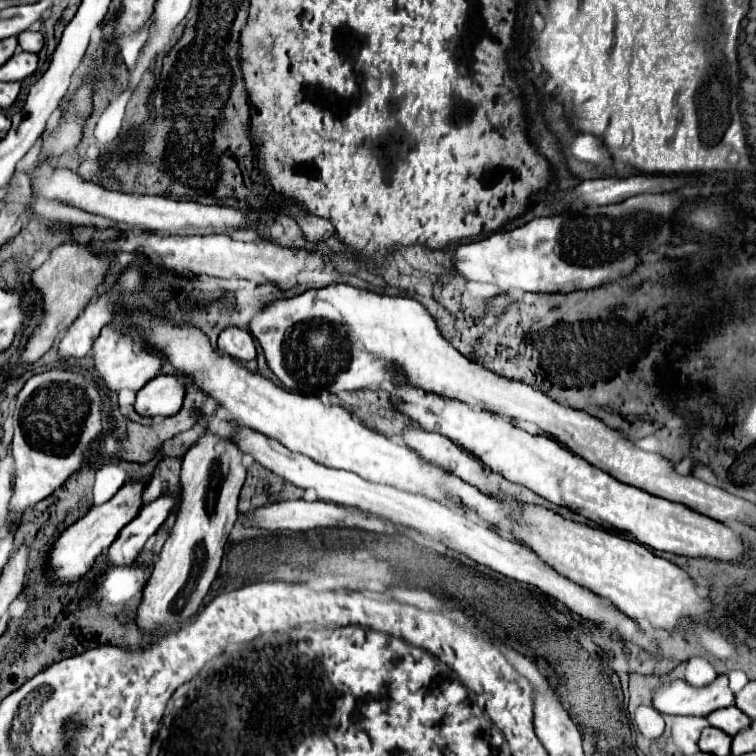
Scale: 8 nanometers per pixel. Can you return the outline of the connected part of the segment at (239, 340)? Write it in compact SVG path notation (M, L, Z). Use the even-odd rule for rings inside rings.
M226 327L218 337L218 349L238 361L250 361L256 357L254 339L246 329Z

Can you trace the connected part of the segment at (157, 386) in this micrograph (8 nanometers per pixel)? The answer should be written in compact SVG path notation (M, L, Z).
M156 375L138 393L134 409L142 417L170 417L182 407L184 383L178 375Z

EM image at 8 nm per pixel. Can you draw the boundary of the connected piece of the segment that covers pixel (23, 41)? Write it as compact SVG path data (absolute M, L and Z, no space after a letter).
M22 31L18 35L18 45L24 49L24 51L30 51L30 53L38 53L44 45L44 37L42 33L34 33L34 31Z

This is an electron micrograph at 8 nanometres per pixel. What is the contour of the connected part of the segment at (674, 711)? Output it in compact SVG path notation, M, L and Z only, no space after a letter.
M720 675L708 687L690 687L686 681L672 681L654 691L654 707L664 715L694 715L708 717L716 709L734 705L734 693L728 687L728 677Z

